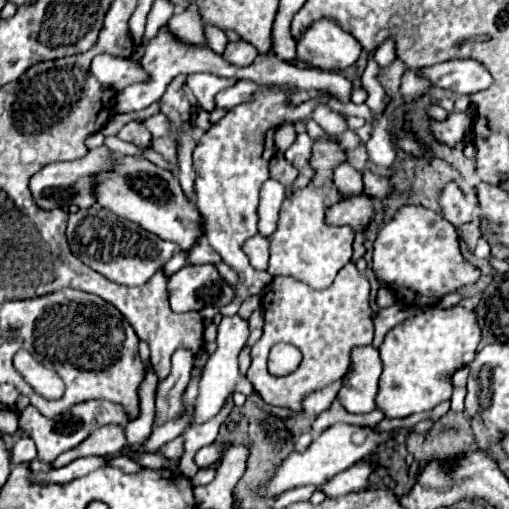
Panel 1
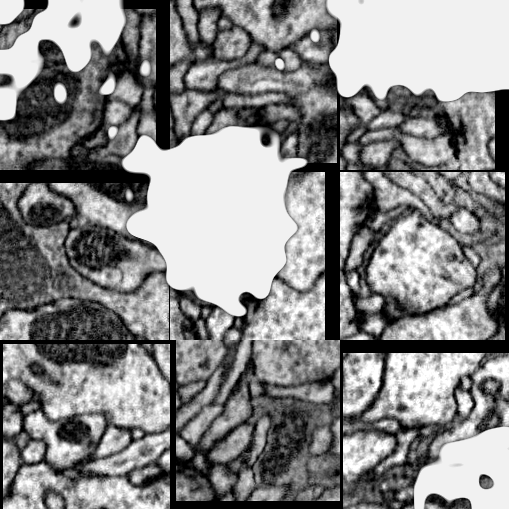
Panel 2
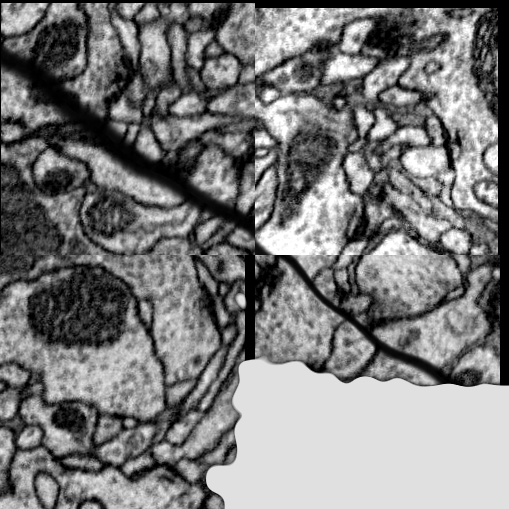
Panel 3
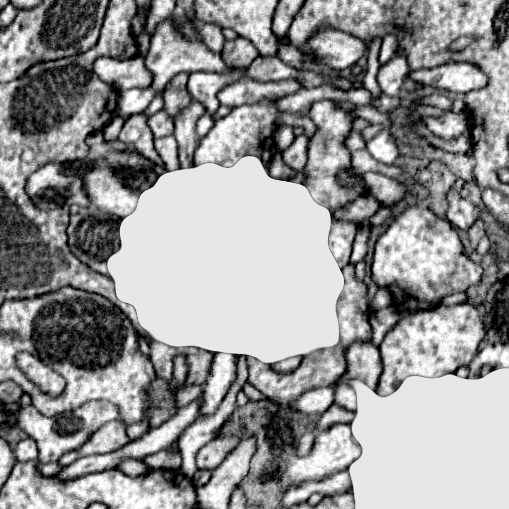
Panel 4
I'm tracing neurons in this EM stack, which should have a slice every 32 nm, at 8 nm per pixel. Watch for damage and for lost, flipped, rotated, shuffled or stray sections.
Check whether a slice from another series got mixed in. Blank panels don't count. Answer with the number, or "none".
none

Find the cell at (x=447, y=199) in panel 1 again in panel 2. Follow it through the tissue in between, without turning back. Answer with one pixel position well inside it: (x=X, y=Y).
(x=465, y=222)

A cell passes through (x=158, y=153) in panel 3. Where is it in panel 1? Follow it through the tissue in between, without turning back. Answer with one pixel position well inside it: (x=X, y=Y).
(x=159, y=126)

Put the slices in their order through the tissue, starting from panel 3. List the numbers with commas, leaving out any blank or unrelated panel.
3, 2, 4, 1

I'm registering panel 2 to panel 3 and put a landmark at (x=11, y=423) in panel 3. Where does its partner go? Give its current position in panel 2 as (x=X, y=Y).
(x=18, y=436)

